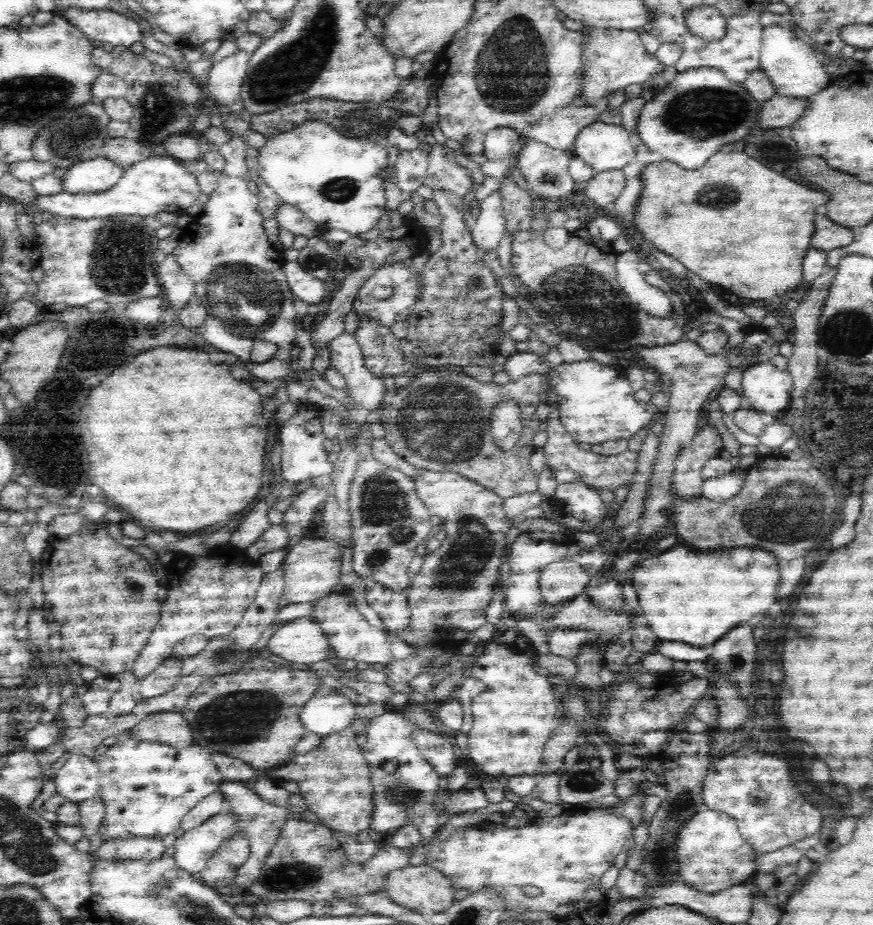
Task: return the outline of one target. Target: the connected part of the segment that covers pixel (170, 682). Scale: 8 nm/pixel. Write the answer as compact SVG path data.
M168 658L152 674L146 676L141 685L136 686L144 700L172 690L180 678L182 665L181 659Z

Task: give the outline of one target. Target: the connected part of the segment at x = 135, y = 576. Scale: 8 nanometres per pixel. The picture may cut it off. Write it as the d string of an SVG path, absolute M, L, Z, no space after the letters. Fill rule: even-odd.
M104 520L96 523L91 523L85 521L84 526L80 531L66 537L64 539L52 538L48 543L48 546L52 546L52 553L50 556L50 552L46 552L44 556L48 556L48 559L41 560L38 569L40 569L42 578L42 590L44 590L44 598L50 602L50 612L54 614L53 618L56 622L60 622L59 633L62 634L63 650L66 651L68 657L70 659L75 660L77 663L80 663L84 666L92 666L94 670L98 670L99 674L113 676L115 674L120 674L120 672L130 672L132 670L132 666L134 666L134 662L138 658L138 654L144 650L146 643L148 642L148 638L150 638L150 634L152 634L152 630L156 628L156 624L158 624L158 620L160 620L160 604L158 604L158 596L156 596L156 592L158 592L158 578L154 576L154 572L152 572L152 566L148 564L148 560L144 560L140 554L136 552L132 552L130 547L124 548L120 544L116 544L114 540L108 535L107 529L108 523Z

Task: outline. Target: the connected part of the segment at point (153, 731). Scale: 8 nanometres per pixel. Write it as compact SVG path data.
M178 712L154 713L144 717L131 728L130 734L138 740L150 740L186 748L195 744L188 721Z

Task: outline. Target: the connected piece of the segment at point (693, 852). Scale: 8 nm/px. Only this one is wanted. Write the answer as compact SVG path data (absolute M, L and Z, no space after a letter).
M704 808L686 820L675 836L678 877L698 891L724 891L757 875L755 849L743 840L736 822L724 813Z

